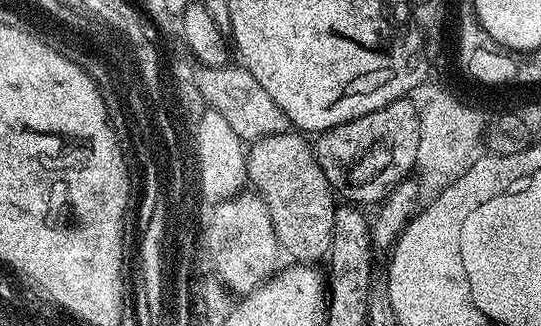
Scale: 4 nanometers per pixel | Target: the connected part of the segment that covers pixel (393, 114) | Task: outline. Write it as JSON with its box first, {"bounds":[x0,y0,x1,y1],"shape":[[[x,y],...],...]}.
{"bounds":[314,101,418,205],"shape":[[[393,101],[365,117],[345,121],[314,136],[317,164],[336,196],[344,195],[351,205],[379,205],[396,186],[415,171],[413,160],[418,143],[415,113],[408,103]]]}

